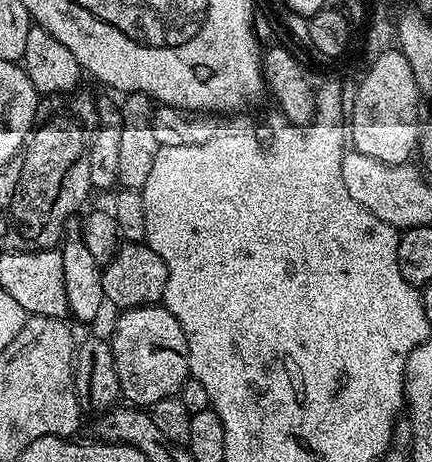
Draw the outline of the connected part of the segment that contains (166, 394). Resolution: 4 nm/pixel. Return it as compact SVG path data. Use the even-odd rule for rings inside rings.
M162 304L138 306L118 316L115 335L110 335L109 341L117 364L120 395L136 408L149 408L157 400L176 397L191 373L185 332L181 332L177 316Z

